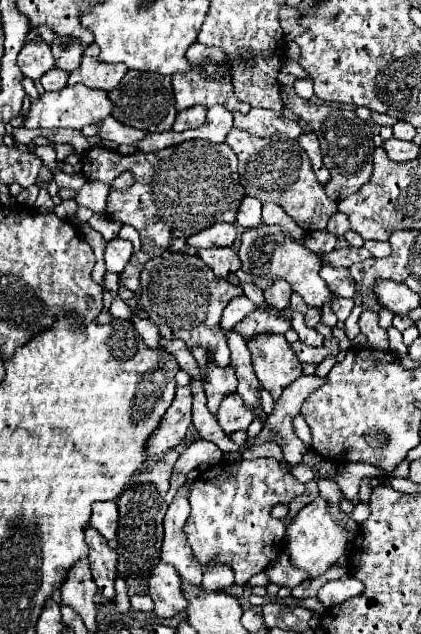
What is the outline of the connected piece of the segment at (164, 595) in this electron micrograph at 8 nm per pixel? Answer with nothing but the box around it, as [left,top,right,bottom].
[150,564,186,618]

